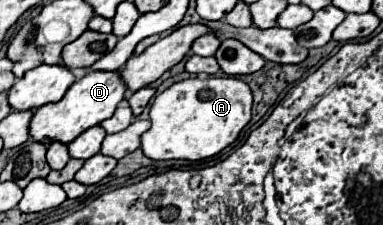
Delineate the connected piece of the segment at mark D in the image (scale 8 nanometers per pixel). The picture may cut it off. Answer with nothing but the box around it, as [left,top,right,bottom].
[31,71,127,145]

